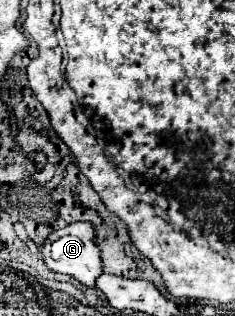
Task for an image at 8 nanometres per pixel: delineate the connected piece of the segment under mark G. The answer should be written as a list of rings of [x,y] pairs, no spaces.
[[[74,222],[66,228],[54,230],[42,246],[42,258],[46,266],[58,274],[68,274],[82,282],[88,288],[96,286],[96,278],[102,274],[102,260],[98,252],[98,244],[94,240],[94,226],[90,222]]]

